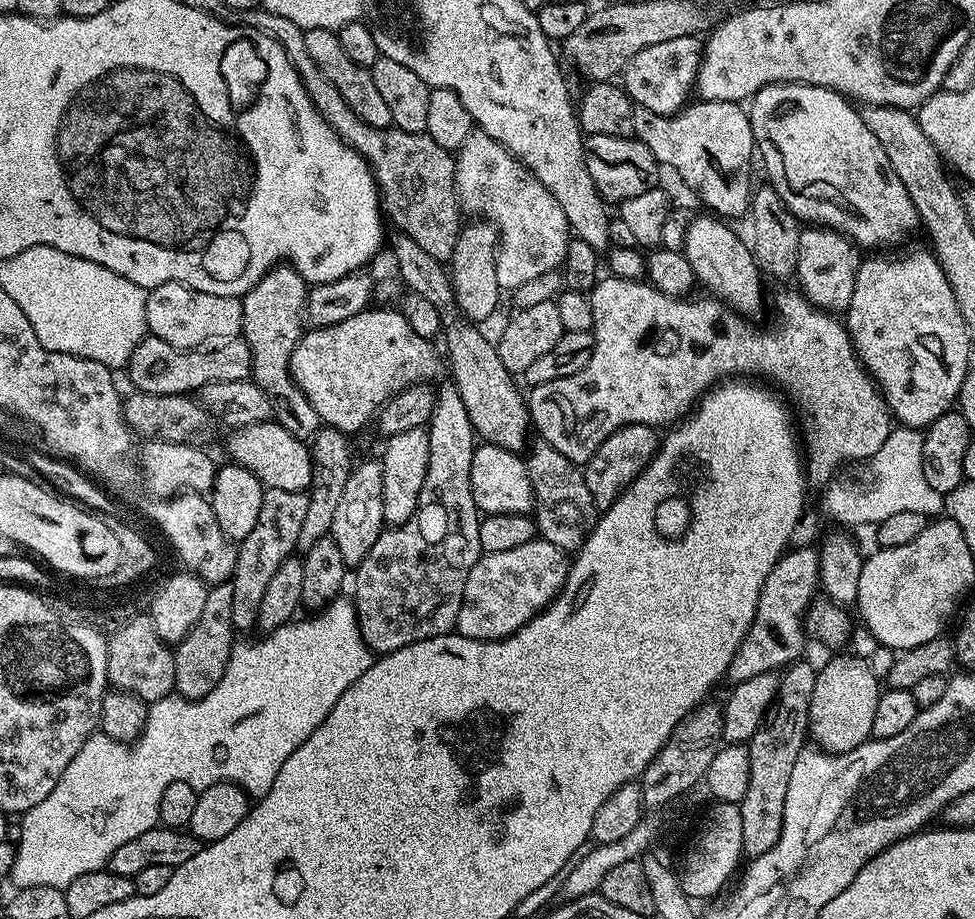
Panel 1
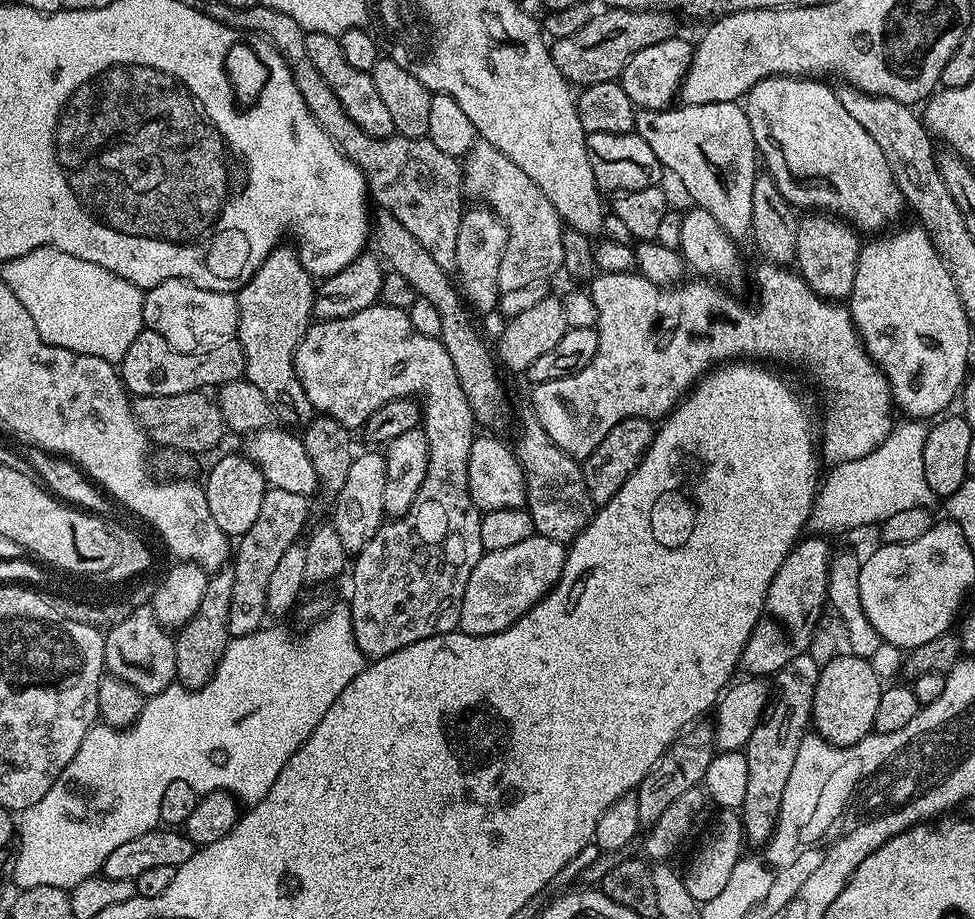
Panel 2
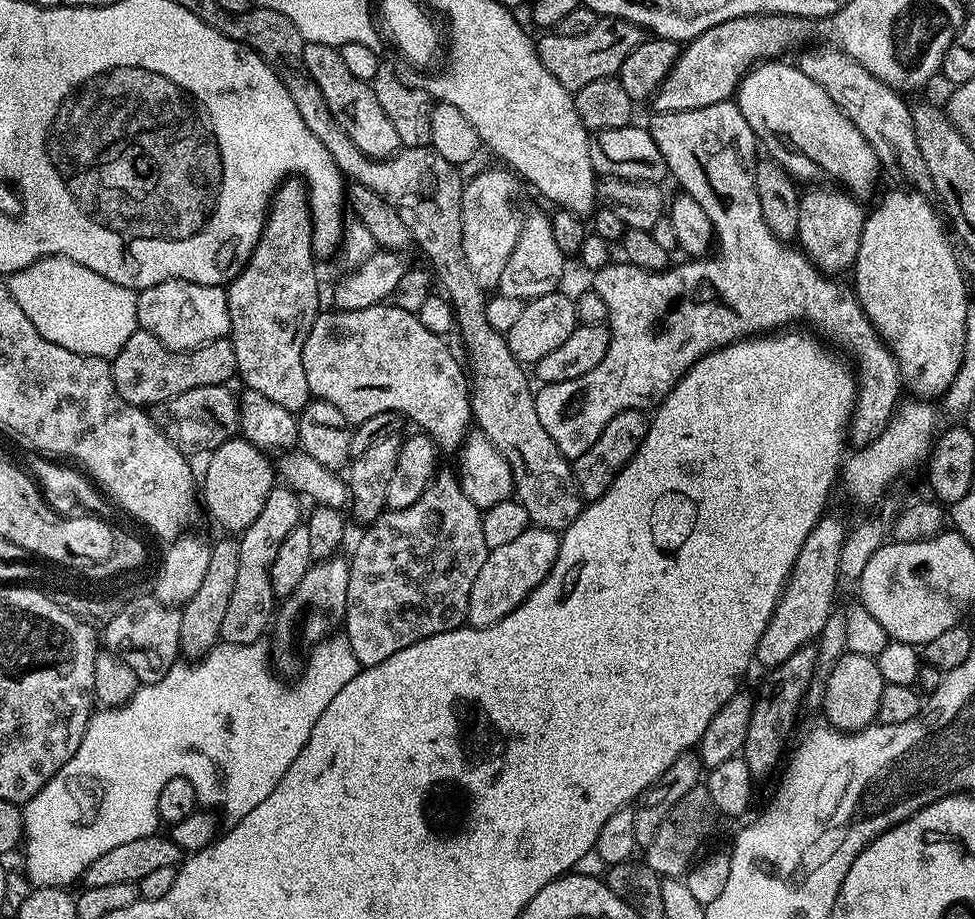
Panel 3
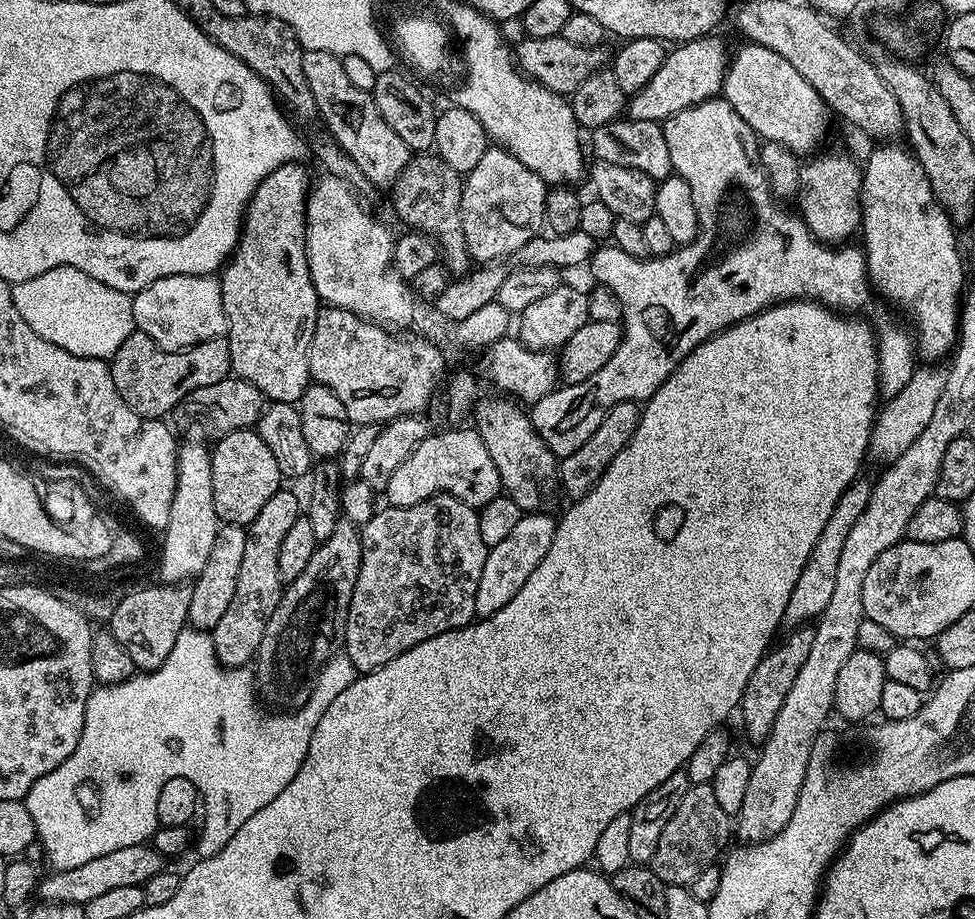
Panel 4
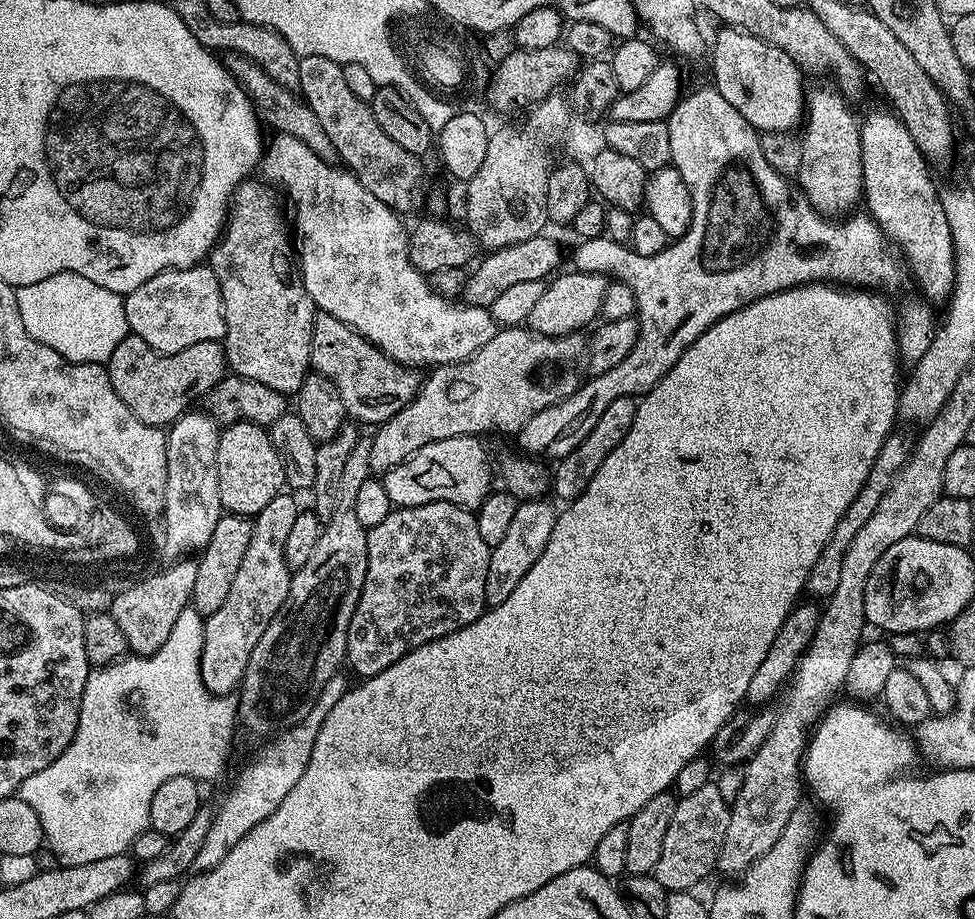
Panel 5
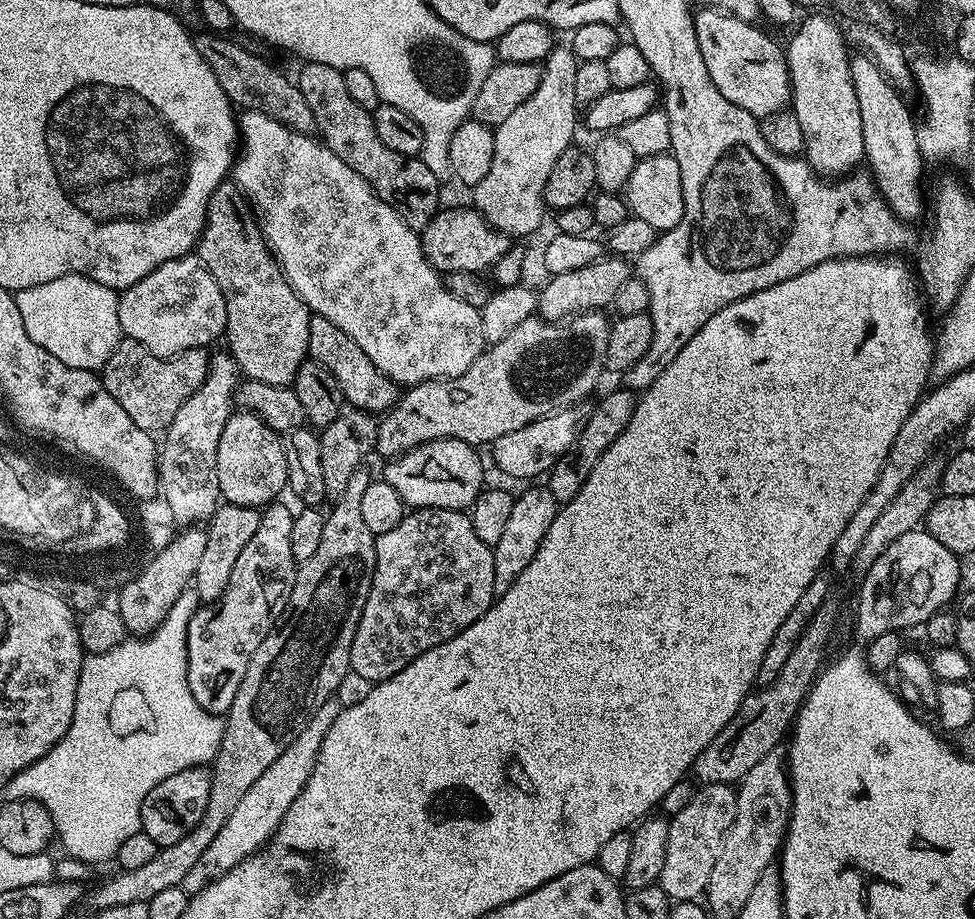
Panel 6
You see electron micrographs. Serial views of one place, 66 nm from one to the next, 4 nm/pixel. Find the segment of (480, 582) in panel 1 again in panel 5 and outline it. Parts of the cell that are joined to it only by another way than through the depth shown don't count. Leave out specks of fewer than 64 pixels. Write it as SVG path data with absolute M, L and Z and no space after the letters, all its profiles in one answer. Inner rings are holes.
M541 498L538 500L526 500L520 503L518 510L514 510L514 518L510 522L506 535L498 546L491 548L490 570L486 574L486 598L485 605L501 604L514 594L518 582L542 558L542 550L546 550L546 542L550 542L550 530L554 530L554 522L558 515L558 508L551 499Z

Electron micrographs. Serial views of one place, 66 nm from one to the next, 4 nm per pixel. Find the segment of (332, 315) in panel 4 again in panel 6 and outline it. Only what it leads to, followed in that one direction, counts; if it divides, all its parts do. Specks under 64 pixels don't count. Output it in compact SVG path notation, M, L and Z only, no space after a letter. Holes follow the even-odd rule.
M313 315L310 322L308 356L334 376L341 388L343 399L351 407L361 408L363 412L383 414L396 403L398 399L397 384L390 378L386 378L386 374L379 372L374 366L374 362L370 362L370 358L366 358L366 354L362 354L362 346L358 346L358 342L354 342L346 334L342 334L342 330L338 330L338 326L334 326L334 322Z

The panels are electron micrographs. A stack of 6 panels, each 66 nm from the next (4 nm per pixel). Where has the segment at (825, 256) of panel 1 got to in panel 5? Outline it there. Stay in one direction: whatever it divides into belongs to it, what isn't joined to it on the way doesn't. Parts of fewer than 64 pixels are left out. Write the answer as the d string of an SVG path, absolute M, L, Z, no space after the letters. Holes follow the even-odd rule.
M835 86L811 88L806 92L806 111L802 121L802 166L798 177L799 191L808 199L810 206L826 217L840 218L851 213L852 208L864 195L864 175L862 174L862 142L860 141L861 121L856 120L852 108L843 92Z

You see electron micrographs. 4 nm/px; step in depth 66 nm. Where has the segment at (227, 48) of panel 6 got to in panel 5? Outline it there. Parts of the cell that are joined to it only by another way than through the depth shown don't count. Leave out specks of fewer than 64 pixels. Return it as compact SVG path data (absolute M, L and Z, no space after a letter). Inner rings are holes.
M229 52L223 57L222 63L234 79L244 87L244 93L252 99L256 107L256 113L265 125L268 124L279 134L290 134L290 138L298 138L298 142L306 142L314 154L318 154L327 164L340 164L338 150L334 150L334 142L326 134L326 129L318 123L318 117L314 110L304 101L303 96L286 86L278 86L262 66L258 66L250 58L246 58L237 52Z

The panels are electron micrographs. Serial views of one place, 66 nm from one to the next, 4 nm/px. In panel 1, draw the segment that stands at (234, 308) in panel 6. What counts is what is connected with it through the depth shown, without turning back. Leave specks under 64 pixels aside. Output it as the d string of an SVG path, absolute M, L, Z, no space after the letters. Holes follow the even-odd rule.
M278 266L268 272L242 298L244 326L242 335L252 351L251 379L262 382L262 387L274 405L275 423L282 426L294 438L303 442L313 439L320 431L322 422L318 410L310 406L299 387L292 383L288 363L292 351L302 335L302 311L306 295L306 282L291 267Z

